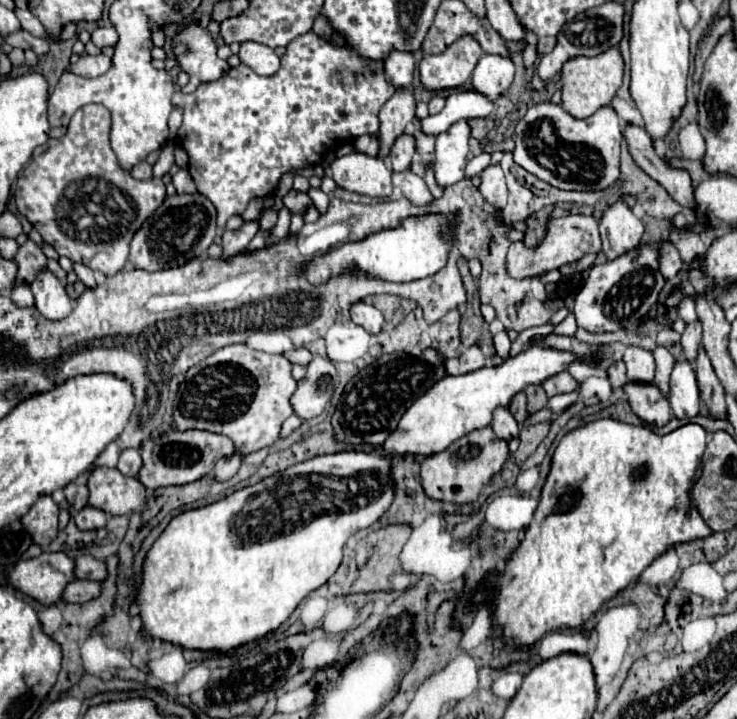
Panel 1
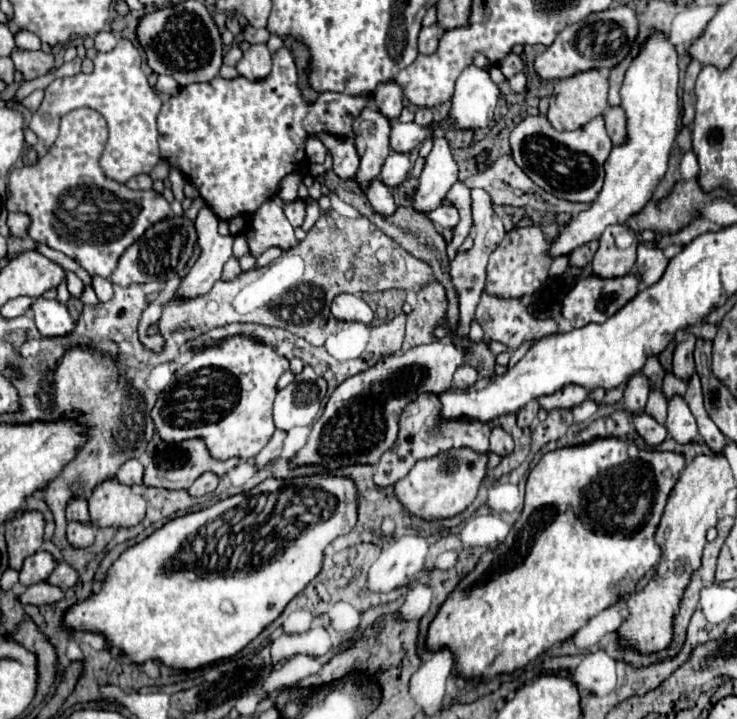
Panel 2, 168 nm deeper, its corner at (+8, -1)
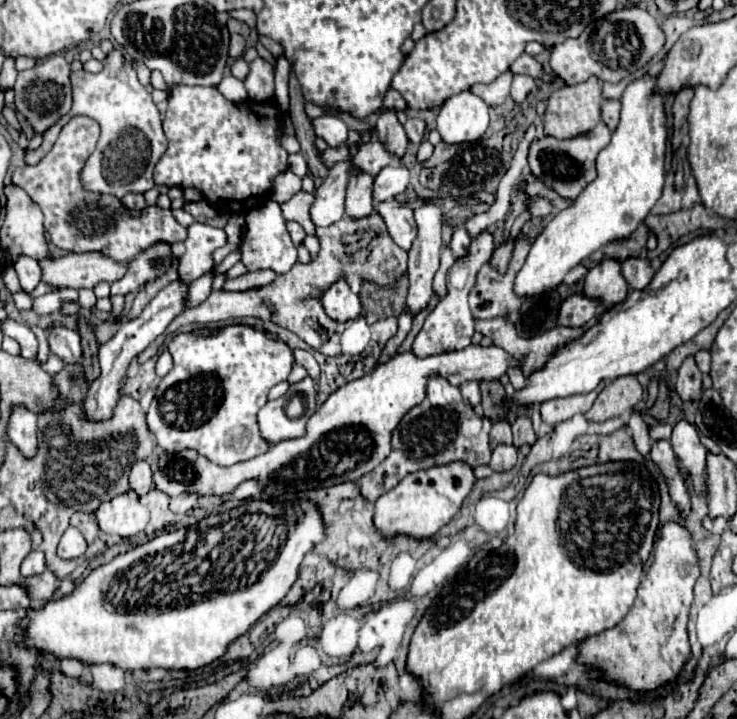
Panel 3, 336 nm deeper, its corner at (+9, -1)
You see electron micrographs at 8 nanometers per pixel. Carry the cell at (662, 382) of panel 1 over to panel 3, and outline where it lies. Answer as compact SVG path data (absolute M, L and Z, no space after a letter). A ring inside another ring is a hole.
M656 422L654 426L650 426L650 436L652 440L660 440L660 438L670 438L670 432L672 432L672 426L664 424L664 422Z

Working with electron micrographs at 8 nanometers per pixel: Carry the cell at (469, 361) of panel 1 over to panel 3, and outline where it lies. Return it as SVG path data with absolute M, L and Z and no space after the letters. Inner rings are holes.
M464 382L464 384L460 386L460 392L462 392L466 404L470 404L470 406L480 404L480 388L478 388L476 382Z

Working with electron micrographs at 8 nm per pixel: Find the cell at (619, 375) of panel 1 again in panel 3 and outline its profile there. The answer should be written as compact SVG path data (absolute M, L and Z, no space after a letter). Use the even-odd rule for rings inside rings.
M624 376L622 380L614 380L614 384L606 384L604 390L598 394L594 406L584 416L594 422L616 418L624 410L638 406L642 394L644 390L638 384L636 376Z

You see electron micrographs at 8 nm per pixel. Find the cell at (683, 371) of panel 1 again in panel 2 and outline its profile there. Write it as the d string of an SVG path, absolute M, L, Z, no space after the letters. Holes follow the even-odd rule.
M679 396L669 400L669 414L667 414L665 428L667 428L669 436L679 444L699 442L699 432L697 432L695 418L693 418L691 410L687 408L687 402Z

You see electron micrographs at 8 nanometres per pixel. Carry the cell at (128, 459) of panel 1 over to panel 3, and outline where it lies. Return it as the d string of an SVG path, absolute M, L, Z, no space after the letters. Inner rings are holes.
M138 460L138 462L132 466L132 470L130 470L130 488L132 488L136 494L146 494L148 490L154 488L152 470L150 470L148 462Z

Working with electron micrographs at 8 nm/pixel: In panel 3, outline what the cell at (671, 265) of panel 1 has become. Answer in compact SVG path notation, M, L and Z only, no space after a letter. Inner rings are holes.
M626 258L622 262L622 274L626 276L626 282L630 284L632 290L644 290L650 280L654 278L656 270L652 268L650 262L640 260L640 258Z

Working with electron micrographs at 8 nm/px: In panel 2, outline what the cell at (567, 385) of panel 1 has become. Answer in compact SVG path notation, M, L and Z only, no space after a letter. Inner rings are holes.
M569 384L563 390L559 390L559 392L551 394L551 396L539 398L539 406L549 412L549 410L555 410L555 408L573 408L573 406L579 406L587 398L589 398L589 390L587 388Z

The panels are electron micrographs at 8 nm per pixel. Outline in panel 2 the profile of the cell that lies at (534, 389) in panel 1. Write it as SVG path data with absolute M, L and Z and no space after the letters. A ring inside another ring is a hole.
M531 400L519 414L517 414L517 426L519 428L531 428L533 422L535 422L535 416L537 416L537 410L539 410L539 404L537 400Z

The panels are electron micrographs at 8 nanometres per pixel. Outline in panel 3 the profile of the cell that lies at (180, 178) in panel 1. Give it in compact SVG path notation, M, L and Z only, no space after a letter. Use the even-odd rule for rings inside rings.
M180 278L170 282L166 288L162 288L156 294L156 298L144 308L144 312L138 318L122 322L122 326L116 334L116 342L106 342L98 347L98 361L102 368L102 374L90 384L90 392L84 402L84 412L88 418L104 420L112 414L112 408L120 396L120 388L124 386L124 376L126 376L130 360L136 358L142 350L146 350L168 328L168 324L188 308L188 288L190 286L186 282L182 282Z

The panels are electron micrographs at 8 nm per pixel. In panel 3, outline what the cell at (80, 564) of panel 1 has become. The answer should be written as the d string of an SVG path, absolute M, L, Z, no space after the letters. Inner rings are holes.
M46 570L38 576L22 578L22 584L26 584L26 588L30 588L30 596L34 596L34 606L46 604L48 600L52 600L52 596L56 592L56 576L52 574L52 570Z

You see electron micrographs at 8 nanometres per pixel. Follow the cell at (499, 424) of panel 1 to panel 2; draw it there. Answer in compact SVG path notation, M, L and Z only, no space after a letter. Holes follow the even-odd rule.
M493 426L493 430L491 430L491 448L489 450L499 454L501 458L505 458L513 452L513 438L503 428Z

